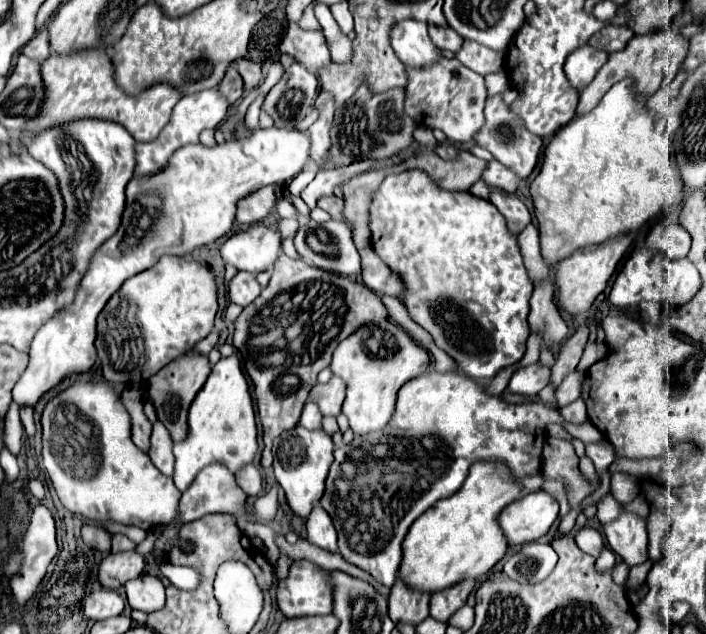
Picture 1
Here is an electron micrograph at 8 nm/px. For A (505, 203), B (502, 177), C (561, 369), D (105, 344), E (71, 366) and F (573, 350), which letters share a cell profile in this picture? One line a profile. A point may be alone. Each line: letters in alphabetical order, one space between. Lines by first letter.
A
B
C F
D
E

